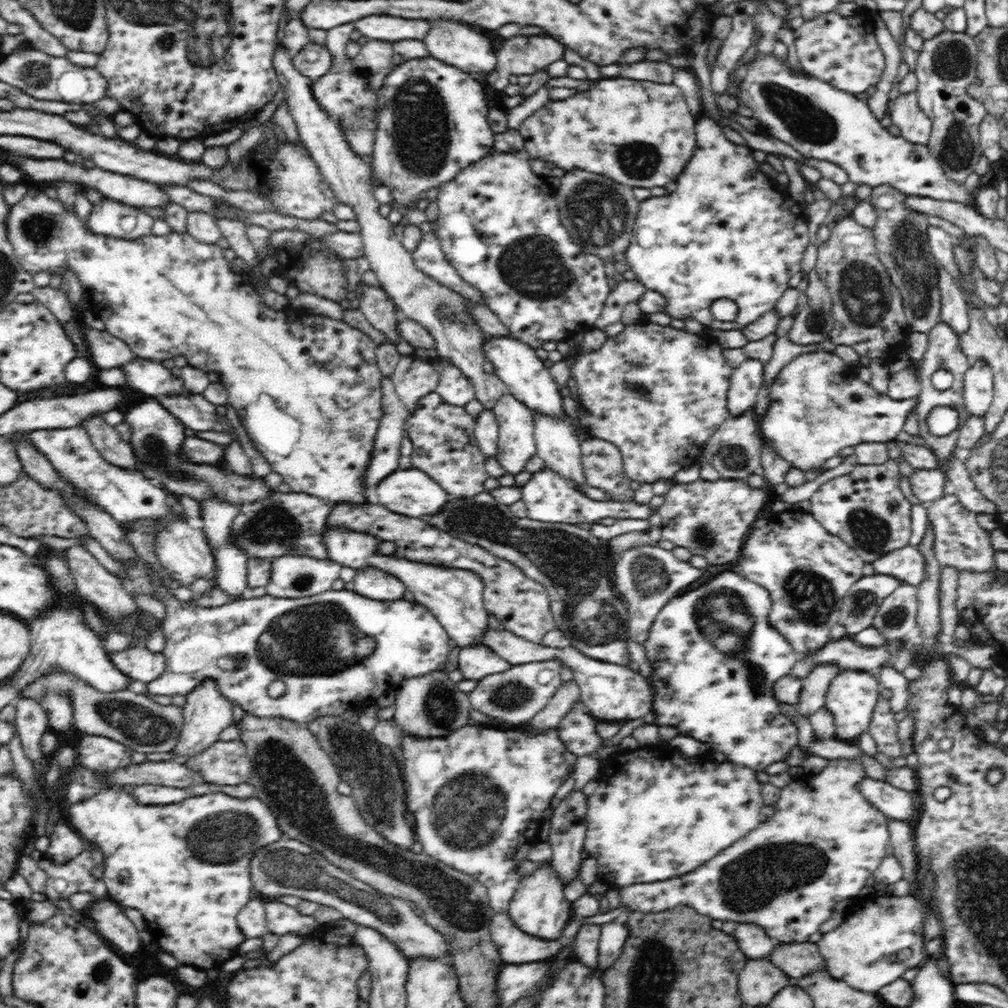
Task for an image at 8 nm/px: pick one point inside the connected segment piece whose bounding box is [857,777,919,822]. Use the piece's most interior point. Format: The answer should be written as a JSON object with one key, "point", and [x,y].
{"point":[898,804]}

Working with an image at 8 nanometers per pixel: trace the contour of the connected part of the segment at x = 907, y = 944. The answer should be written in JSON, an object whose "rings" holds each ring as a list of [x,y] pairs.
{"rings":[[[876,893],[872,894],[871,897],[867,898],[855,898],[853,905],[846,910],[844,921],[832,931],[822,934],[822,938],[817,942],[820,954],[825,960],[825,968],[827,972],[837,980],[843,981],[845,984],[848,984],[851,988],[855,990],[865,991],[866,993],[876,994],[884,986],[891,984],[892,982],[898,981],[902,975],[908,970],[908,968],[916,968],[920,964],[924,964],[924,958],[927,958],[924,954],[924,912],[925,906],[922,903],[922,900],[914,895],[892,895],[888,893]]]}

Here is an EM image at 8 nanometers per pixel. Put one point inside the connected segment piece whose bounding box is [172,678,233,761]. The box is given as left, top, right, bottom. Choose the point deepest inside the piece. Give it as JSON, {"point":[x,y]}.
{"point":[206,713]}

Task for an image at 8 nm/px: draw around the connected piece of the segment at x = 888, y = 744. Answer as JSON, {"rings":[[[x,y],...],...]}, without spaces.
{"rings":[[[879,696],[873,709],[873,717],[868,732],[876,741],[878,752],[886,755],[890,760],[899,757],[902,752],[902,741],[896,735],[897,723],[888,699]]]}

